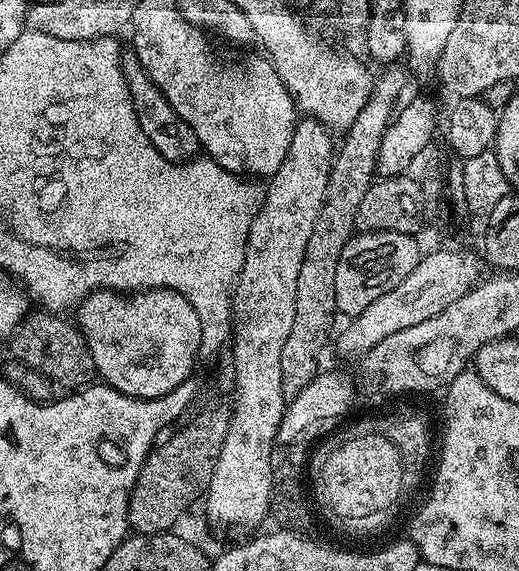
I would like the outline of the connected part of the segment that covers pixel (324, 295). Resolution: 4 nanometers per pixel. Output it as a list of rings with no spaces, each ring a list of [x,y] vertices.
[[[404,64],[386,67],[380,78],[378,74],[362,112],[358,112],[354,124],[343,135],[344,147],[335,151],[332,170],[328,173],[326,200],[322,204],[318,224],[314,224],[314,232],[310,232],[306,256],[302,256],[302,269],[298,272],[294,325],[290,327],[290,336],[286,336],[286,345],[282,347],[282,392],[285,399],[291,400],[298,396],[298,392],[302,392],[302,388],[306,388],[306,384],[310,384],[310,380],[318,373],[316,361],[332,334],[332,317],[338,314],[334,296],[334,272],[338,268],[342,248],[353,238],[357,229],[358,207],[377,177],[382,136],[392,124],[398,103],[405,97],[403,94],[408,86],[408,74],[409,67]]]

